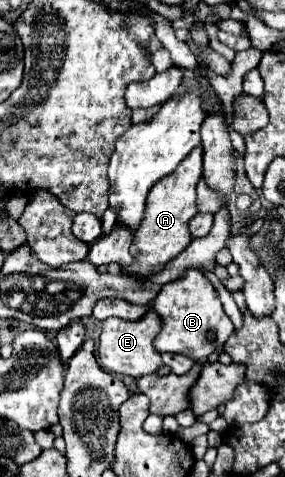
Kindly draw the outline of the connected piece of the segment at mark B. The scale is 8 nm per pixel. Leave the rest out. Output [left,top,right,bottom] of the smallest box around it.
[151,270,233,362]

